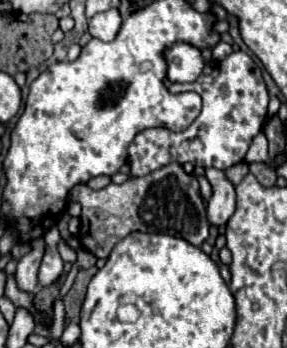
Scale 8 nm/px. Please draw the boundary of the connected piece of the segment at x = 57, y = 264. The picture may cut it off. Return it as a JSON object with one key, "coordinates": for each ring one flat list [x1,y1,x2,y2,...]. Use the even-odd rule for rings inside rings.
{"coordinates":[[53,226,47,234,45,234,45,254,41,260,41,268,39,268,39,284,41,286,51,286,63,272,63,260,59,256,59,242,63,238,59,236,57,226]]}

